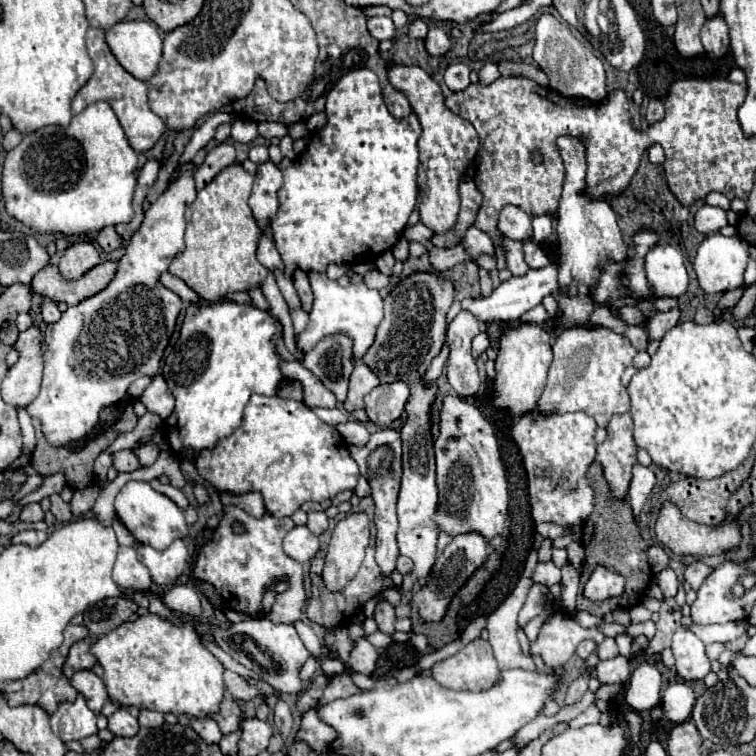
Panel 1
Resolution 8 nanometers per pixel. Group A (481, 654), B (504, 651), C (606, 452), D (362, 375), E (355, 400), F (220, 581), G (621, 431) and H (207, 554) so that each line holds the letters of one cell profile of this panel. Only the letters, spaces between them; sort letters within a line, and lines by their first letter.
A
B
C G
D E
F H

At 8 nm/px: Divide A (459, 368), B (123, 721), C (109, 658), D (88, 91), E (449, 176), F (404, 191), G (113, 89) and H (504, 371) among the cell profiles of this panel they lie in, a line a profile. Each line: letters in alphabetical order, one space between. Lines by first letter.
A
B
C
D G
E
F
H

